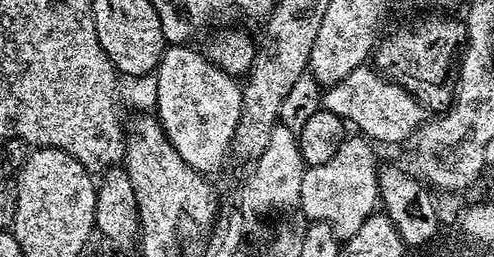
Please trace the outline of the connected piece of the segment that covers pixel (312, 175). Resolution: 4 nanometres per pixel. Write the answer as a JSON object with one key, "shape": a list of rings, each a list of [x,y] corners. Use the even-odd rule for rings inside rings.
{"shape":[[[364,137],[345,138],[342,149],[326,161],[326,165],[308,167],[300,182],[300,209],[309,220],[330,225],[337,239],[350,238],[362,221],[370,218],[378,207],[380,185],[378,180],[378,162],[372,152],[373,144]]]}

